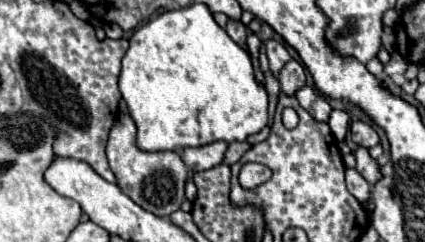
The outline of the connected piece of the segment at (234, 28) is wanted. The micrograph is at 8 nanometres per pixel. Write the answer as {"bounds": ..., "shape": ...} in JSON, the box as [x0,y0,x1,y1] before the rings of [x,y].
{"bounds":[226,21,248,51],"shape":[[[228,21],[226,25],[226,33],[230,35],[230,39],[240,45],[244,51],[248,51],[248,45],[246,45],[246,27],[238,21]]]}

